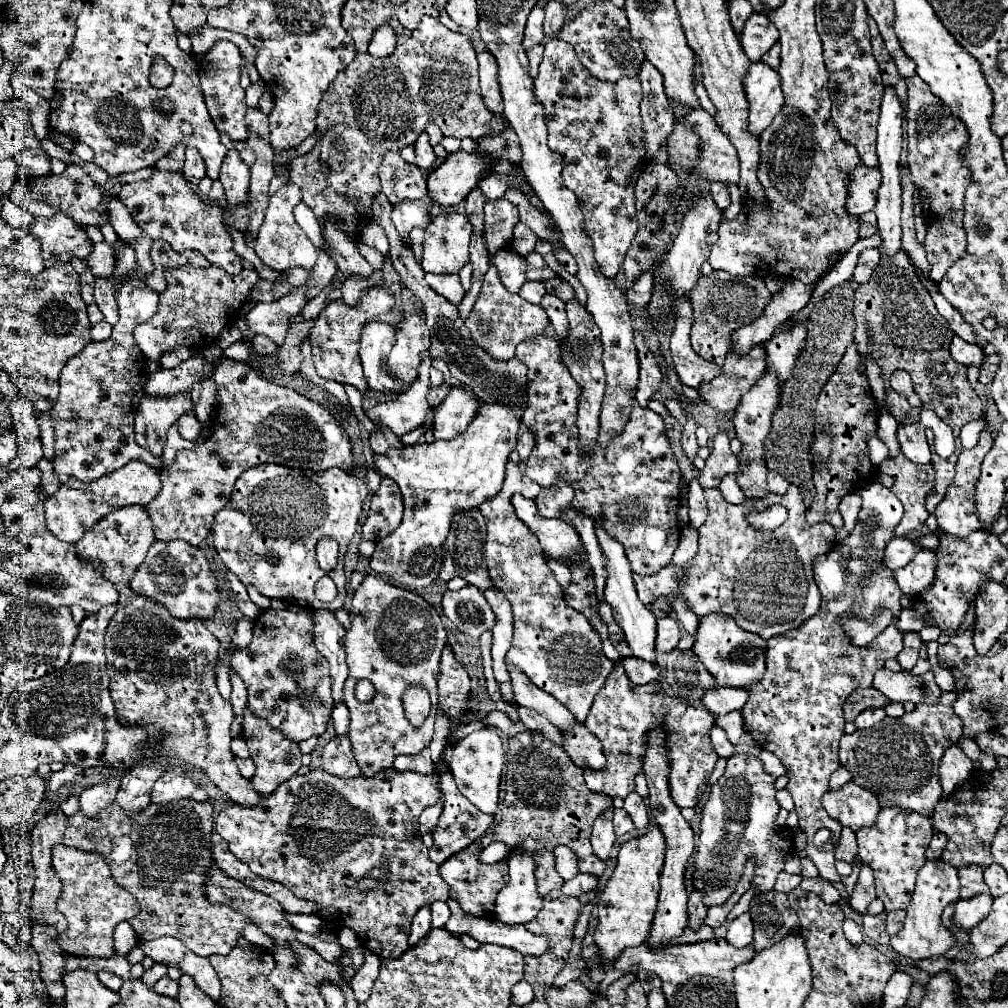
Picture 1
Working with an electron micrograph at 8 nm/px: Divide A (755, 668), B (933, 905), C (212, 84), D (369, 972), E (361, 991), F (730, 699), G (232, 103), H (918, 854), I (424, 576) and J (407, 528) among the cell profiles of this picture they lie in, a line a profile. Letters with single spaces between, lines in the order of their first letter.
A
B
C G
D E
F
H
I J

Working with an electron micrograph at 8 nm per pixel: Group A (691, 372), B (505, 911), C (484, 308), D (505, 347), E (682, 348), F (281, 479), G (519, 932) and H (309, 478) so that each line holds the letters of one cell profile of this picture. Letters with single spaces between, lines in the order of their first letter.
A E
B
C D
F H
G

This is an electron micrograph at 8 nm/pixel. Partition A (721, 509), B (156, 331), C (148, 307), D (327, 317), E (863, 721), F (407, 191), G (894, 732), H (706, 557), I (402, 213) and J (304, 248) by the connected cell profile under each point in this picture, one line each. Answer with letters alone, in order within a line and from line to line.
A H
B
C
D
E
F
G
I
J

